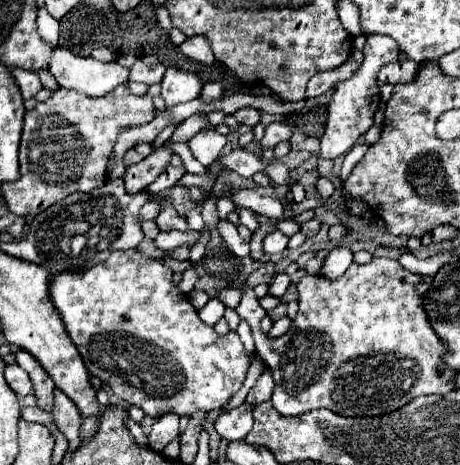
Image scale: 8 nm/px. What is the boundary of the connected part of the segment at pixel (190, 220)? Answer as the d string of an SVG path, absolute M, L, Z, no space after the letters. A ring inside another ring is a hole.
M193 208L186 213L186 221L190 230L201 231L204 221L198 208Z

